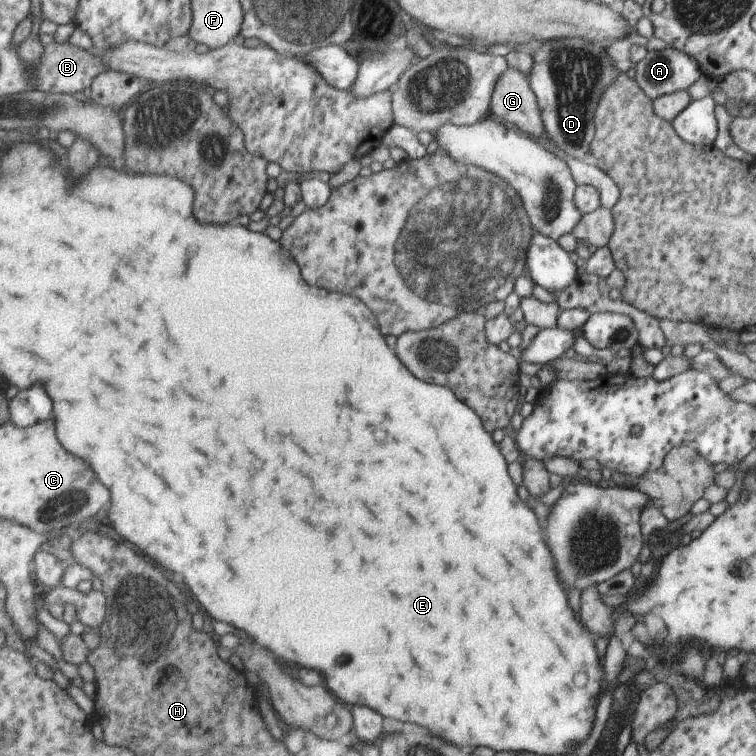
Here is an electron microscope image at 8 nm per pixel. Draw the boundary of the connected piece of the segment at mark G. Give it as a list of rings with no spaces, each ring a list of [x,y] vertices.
[[[508,67],[503,70],[491,90],[489,115],[500,122],[513,124],[523,135],[547,136],[541,126],[541,109],[530,87],[528,76]]]

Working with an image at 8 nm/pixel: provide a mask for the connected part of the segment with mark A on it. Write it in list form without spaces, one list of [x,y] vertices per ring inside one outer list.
[[[671,47],[647,51],[634,69],[635,81],[649,100],[687,90],[700,75],[697,64],[687,54]]]

